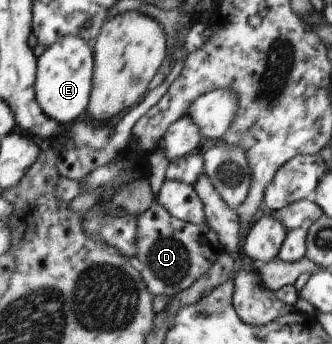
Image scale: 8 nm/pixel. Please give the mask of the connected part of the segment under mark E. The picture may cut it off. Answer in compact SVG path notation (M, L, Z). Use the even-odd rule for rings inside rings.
M67 35L46 48L38 57L36 95L39 105L49 117L63 125L82 119L91 101L94 84L95 49L79 35Z

